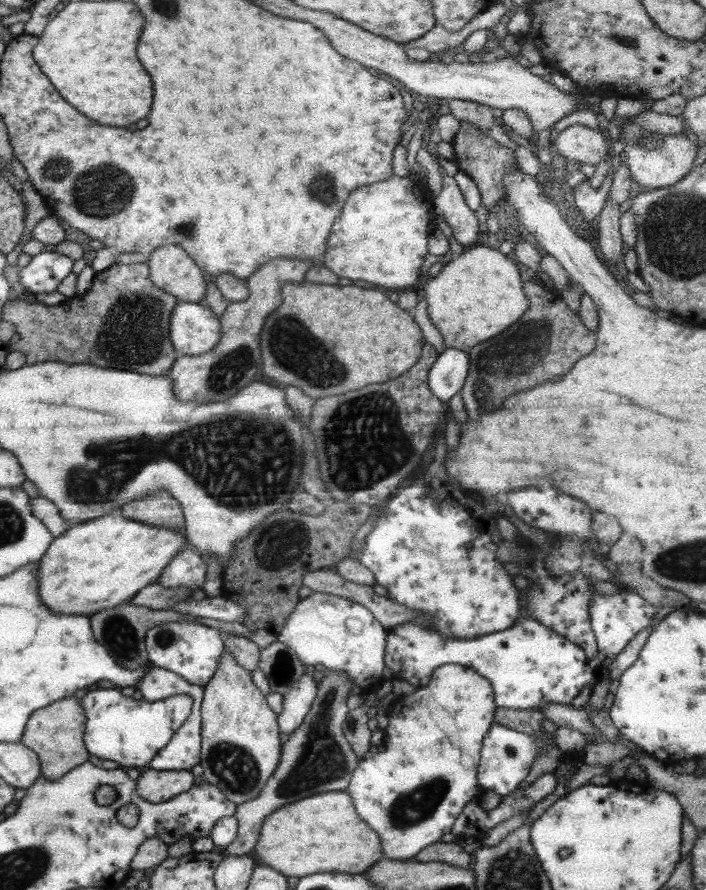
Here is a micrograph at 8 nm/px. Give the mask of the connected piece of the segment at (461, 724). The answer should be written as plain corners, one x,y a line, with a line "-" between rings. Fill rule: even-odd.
461,665
439,666
436,670
433,670
430,680
425,685
419,687
414,693
398,697
390,704
387,709
389,723
383,730
385,734
383,744
386,748
384,748
384,751
375,754
373,758
368,757
359,762
358,767
354,769
348,789
345,791
352,796
352,802
354,802
354,808
356,808
358,816
382,838
380,844
382,844
382,850
386,857
392,860
406,860
416,856
418,851
433,845
442,834
451,832
452,826
462,813
464,806
470,801
478,799
484,793
484,790
478,785
477,768
480,763
483,738
494,723
493,718
496,709
497,706
490,681
480,676
475,670

